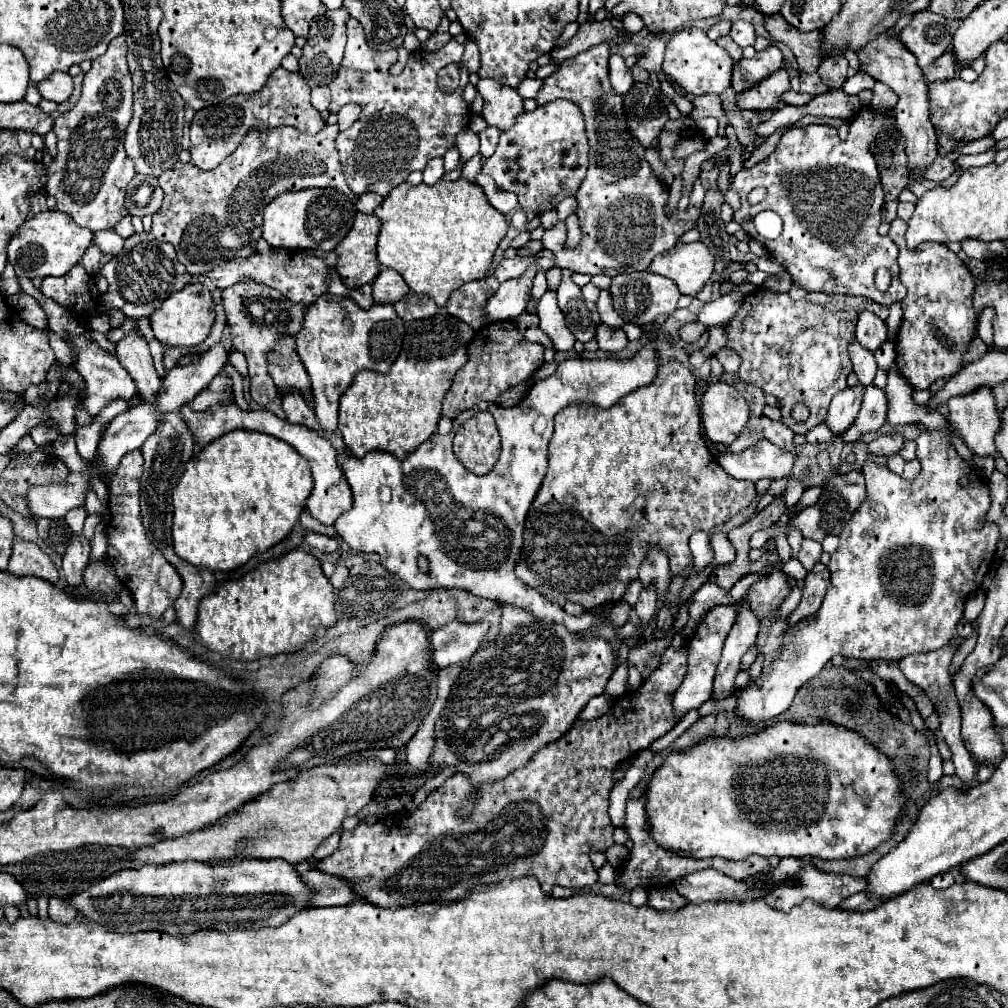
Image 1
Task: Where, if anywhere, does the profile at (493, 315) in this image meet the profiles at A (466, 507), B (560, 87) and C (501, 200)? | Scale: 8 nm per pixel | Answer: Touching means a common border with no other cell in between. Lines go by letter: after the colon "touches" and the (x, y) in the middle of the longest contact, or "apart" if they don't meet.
A: apart
B: touches (553, 255)
C: apart

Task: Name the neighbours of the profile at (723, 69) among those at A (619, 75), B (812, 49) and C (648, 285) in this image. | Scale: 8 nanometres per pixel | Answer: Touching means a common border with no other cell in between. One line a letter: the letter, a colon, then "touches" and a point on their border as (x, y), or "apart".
A: apart
B: apart
C: apart

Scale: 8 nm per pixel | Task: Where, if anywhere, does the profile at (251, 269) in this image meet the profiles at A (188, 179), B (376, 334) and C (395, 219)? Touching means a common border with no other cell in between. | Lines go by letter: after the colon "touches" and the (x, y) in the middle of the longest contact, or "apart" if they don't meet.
A: touches (231, 260)
B: touches (316, 299)
C: apart

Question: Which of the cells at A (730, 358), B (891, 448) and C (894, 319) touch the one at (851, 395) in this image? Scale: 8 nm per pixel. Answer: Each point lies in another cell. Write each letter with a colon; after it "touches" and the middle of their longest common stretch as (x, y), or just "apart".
A: apart
B: apart
C: apart

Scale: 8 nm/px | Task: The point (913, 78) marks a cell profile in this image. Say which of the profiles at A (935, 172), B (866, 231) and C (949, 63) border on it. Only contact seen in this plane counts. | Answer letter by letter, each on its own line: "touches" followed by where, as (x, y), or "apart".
A: touches (929, 166)
B: touches (895, 116)
C: touches (924, 76)

